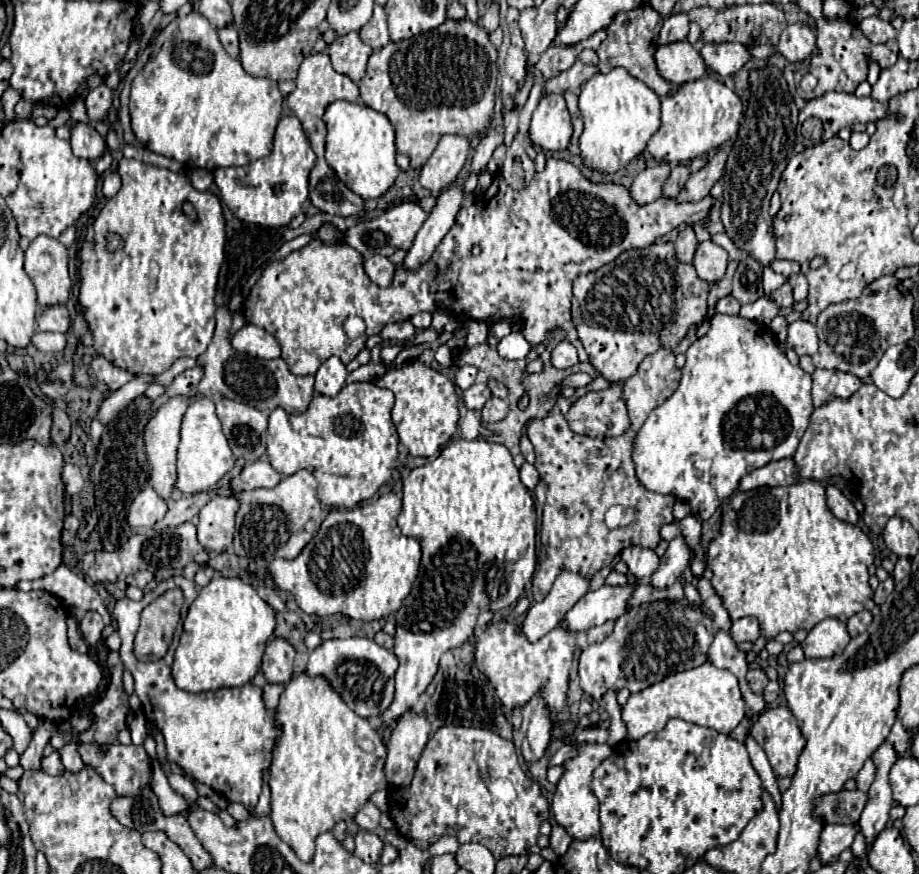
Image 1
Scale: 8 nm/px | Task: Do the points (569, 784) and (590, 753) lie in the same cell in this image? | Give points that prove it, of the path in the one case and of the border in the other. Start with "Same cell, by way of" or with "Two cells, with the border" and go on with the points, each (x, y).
Same cell, by way of (578, 774)

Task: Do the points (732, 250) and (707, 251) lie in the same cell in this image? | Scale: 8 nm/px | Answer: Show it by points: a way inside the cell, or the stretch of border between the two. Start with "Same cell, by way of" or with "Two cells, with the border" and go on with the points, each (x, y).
Two cells, with the border (712, 239), (712, 241), (715, 244), (718, 244), (719, 246), (721, 246), (721, 248), (724, 248), (727, 251), (727, 254), (729, 255), (729, 262)

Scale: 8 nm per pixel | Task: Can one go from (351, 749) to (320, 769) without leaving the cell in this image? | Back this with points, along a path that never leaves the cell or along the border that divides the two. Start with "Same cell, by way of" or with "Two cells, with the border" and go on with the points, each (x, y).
Same cell, by way of (349, 763)

